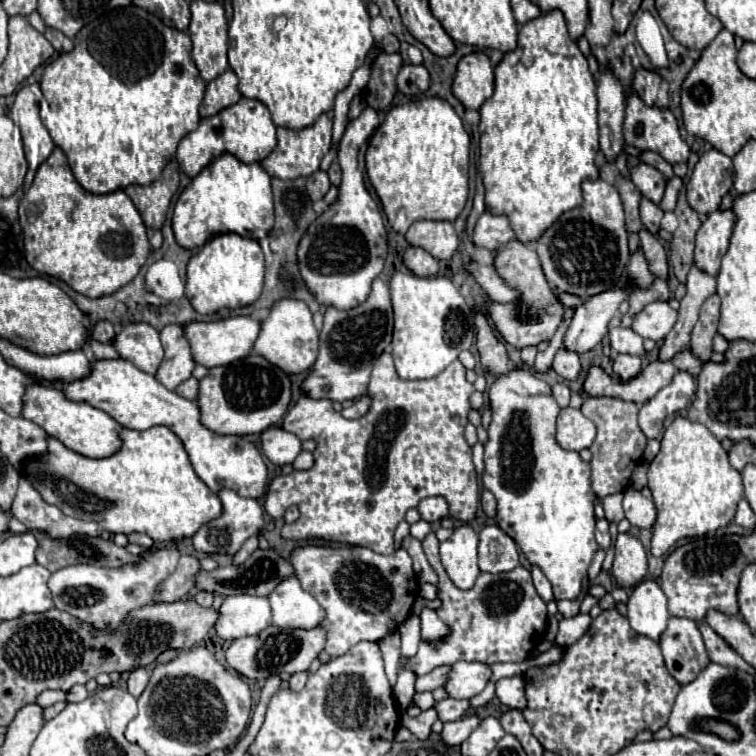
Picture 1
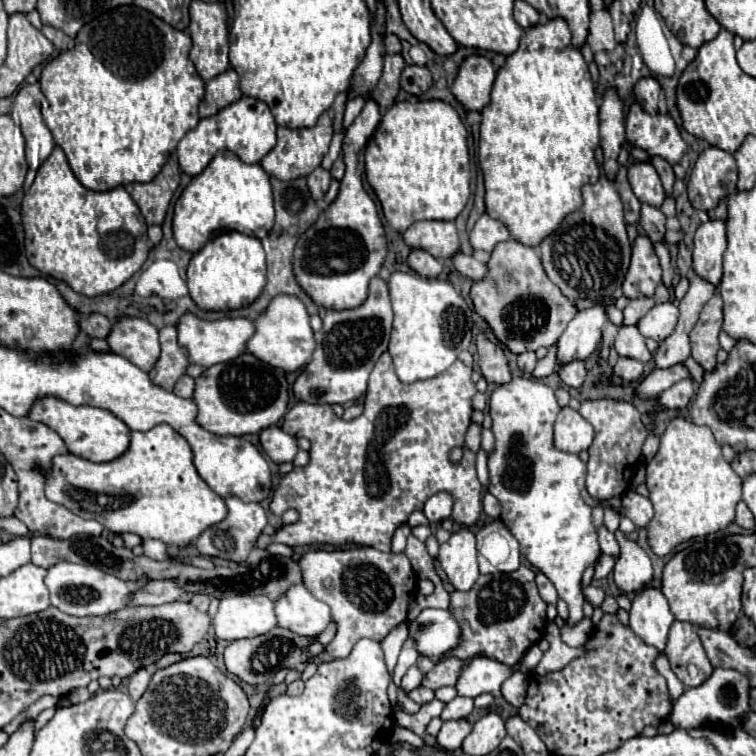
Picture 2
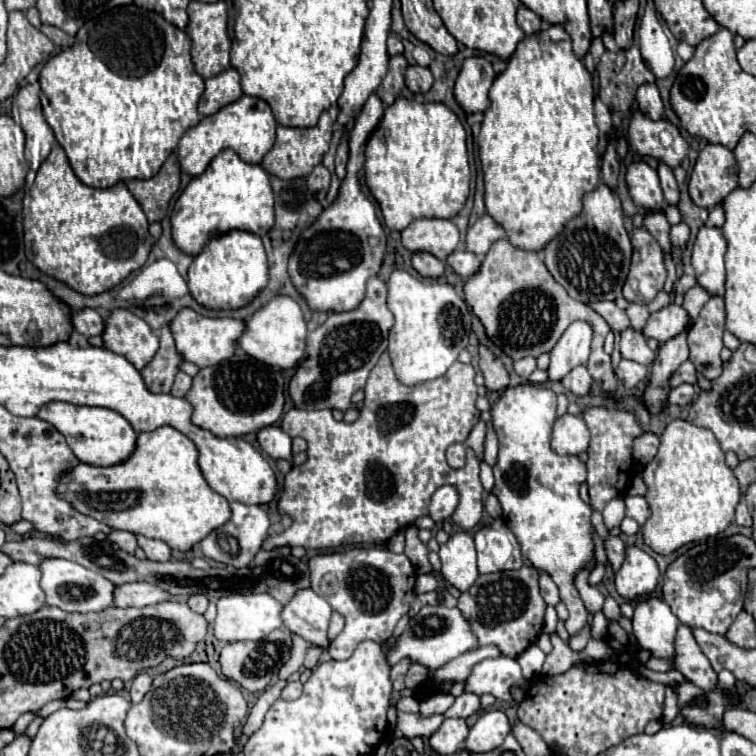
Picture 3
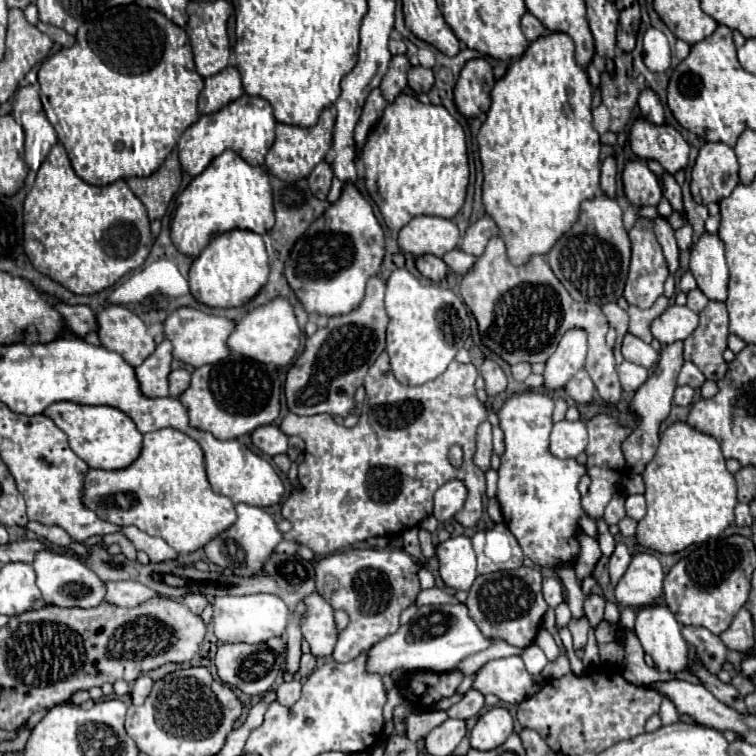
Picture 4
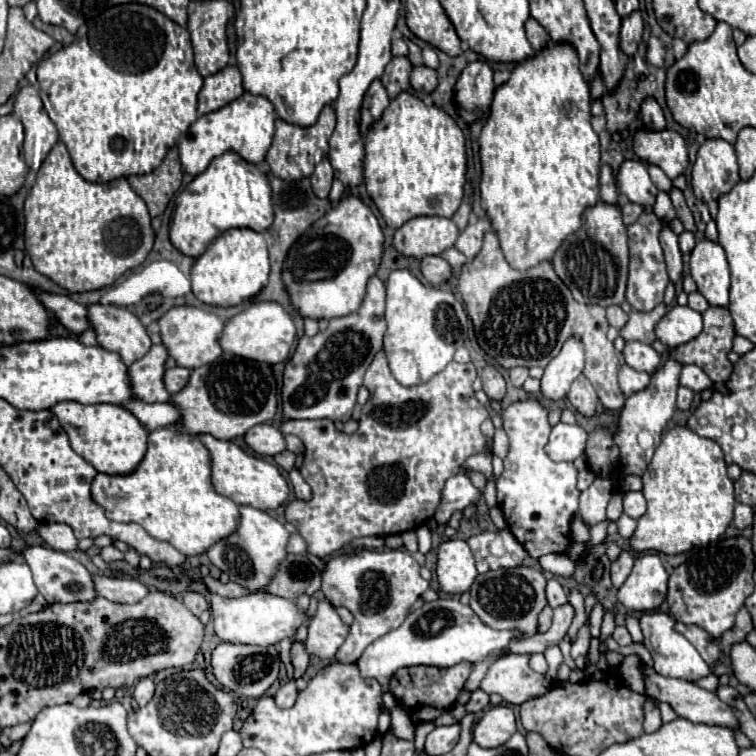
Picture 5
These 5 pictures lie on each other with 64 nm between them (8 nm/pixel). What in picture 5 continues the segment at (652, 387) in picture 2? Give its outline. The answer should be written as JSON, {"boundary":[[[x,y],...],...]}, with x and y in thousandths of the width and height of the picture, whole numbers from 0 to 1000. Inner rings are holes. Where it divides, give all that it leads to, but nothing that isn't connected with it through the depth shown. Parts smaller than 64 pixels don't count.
{"boundary":[[[905,484],[902,495],[899,495],[899,508],[918,516],[918,519],[929,519],[934,513],[944,513],[944,505],[937,500],[937,495],[923,487],[923,484]]]}

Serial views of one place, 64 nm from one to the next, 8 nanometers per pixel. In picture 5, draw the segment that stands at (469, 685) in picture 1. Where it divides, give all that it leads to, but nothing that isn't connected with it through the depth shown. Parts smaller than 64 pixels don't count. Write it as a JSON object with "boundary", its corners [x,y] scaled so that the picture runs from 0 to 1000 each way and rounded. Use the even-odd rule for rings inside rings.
{"boundary":[[[672,865],[648,881],[635,910],[661,918],[672,931],[690,931],[717,921],[728,905],[701,884],[701,865]]]}

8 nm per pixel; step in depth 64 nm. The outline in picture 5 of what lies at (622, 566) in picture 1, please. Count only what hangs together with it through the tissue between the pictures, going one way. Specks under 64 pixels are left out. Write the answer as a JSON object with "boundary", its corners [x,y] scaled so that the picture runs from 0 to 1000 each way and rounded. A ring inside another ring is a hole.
{"boundary":[[[868,733],[841,738],[836,759],[817,780],[817,794],[831,807],[862,810],[876,802],[884,786],[884,757]]]}

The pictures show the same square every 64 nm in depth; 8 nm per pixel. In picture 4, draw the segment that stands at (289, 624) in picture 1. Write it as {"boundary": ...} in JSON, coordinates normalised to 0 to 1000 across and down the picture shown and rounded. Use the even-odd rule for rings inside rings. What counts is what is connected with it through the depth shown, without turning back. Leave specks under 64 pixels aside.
{"boundary":[[[421,786],[402,791],[405,812],[399,815],[399,841],[410,852],[410,862],[421,870],[431,870],[442,862],[447,833],[442,823],[442,804]]]}

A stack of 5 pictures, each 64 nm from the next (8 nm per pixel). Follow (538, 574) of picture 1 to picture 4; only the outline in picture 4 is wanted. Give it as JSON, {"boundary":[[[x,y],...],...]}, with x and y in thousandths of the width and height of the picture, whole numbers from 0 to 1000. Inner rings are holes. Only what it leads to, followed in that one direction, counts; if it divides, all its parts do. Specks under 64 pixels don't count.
{"boundary":[[[720,765],[720,791],[725,796],[728,804],[735,804],[738,799],[746,796],[746,786],[743,786],[743,770],[738,765]]]}

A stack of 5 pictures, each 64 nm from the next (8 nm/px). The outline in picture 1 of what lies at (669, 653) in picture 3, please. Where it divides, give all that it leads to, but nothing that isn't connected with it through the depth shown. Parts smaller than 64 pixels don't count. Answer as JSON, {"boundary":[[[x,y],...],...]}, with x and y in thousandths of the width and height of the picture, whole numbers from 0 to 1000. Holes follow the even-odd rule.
{"boundary":[[[847,770],[831,794],[831,823],[836,833],[870,849],[870,844],[881,833],[884,820],[886,810],[881,804],[881,788],[870,770]]]}

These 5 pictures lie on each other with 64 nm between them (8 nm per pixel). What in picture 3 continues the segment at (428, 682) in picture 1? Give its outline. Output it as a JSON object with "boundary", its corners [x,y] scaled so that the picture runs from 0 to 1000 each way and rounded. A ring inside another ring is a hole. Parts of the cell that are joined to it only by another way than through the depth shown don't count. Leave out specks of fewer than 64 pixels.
{"boundary":[[[638,854],[638,857],[627,860],[627,862],[616,862],[616,865],[606,868],[603,873],[598,873],[590,881],[579,884],[577,889],[569,889],[566,892],[569,894],[566,902],[587,902],[587,899],[606,899],[606,902],[611,902],[611,899],[616,899],[622,894],[622,886],[632,876],[638,876],[643,870],[659,870],[659,868],[664,868],[659,854]]]}

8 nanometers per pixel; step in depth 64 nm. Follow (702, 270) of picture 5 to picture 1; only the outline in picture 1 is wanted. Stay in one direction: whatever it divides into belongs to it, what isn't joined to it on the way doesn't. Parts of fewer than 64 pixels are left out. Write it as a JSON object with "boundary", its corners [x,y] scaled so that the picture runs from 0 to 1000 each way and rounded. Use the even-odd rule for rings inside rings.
{"boundary":[[[947,278],[942,280],[934,294],[926,299],[921,310],[921,328],[918,328],[918,352],[934,357],[939,365],[950,365],[952,344],[963,331],[966,310],[971,299],[968,278]]]}

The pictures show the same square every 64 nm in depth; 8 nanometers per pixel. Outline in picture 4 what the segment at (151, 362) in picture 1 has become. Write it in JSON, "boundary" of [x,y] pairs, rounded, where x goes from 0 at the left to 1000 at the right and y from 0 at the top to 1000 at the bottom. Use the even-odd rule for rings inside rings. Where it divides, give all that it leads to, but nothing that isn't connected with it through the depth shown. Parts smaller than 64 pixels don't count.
{"boundary":[[[140,405],[135,407],[130,415],[130,447],[132,447],[132,455],[143,463],[151,463],[156,466],[172,484],[185,484],[206,460],[201,444],[193,439],[193,429],[177,415],[172,413],[169,407],[164,405]]]}

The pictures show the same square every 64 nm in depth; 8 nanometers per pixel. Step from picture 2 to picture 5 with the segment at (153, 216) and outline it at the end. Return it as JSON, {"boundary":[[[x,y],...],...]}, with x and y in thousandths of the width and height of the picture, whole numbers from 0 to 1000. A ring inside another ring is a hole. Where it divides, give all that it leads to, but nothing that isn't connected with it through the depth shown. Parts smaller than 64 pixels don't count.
{"boundary":[[[233,193],[225,196],[220,209],[206,225],[188,233],[172,233],[169,241],[175,251],[196,270],[198,286],[201,288],[212,286],[241,243],[241,220],[235,212],[235,196]]]}

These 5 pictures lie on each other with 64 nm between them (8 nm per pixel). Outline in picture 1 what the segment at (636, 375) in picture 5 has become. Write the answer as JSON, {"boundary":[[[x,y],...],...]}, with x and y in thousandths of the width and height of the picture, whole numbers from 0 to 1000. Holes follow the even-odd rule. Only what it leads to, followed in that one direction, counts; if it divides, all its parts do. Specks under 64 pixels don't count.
{"boundary":[[[817,468],[817,471],[812,471],[812,492],[823,503],[839,500],[847,489],[849,489],[849,476],[844,471],[833,471],[833,468]]]}

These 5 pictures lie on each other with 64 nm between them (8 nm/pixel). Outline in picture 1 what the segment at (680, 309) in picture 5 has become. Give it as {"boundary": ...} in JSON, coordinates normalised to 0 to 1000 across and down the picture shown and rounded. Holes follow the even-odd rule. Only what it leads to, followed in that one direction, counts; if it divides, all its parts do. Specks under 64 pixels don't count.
{"boundary":[[[862,399],[847,415],[839,418],[836,437],[844,439],[849,447],[862,447],[873,452],[892,431],[897,413],[886,407],[884,399]]]}

